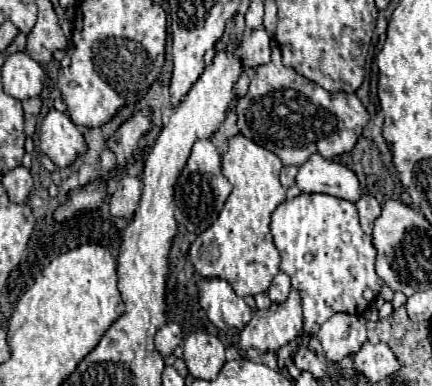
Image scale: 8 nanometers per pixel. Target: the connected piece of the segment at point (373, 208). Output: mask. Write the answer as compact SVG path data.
M365 194L365 196L357 202L357 208L359 208L359 222L361 222L363 232L365 232L365 234L371 234L371 232L373 232L373 224L375 224L375 220L377 220L379 214L381 214L381 204L377 202L375 196Z

